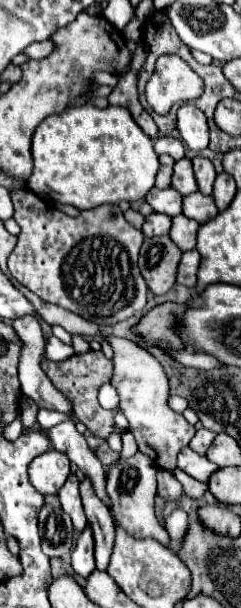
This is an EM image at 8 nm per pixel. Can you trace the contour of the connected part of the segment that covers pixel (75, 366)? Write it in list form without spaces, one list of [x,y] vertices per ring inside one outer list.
[[[90,349],[90,351],[86,351],[86,353],[72,355],[72,357],[68,357],[68,359],[64,359],[64,361],[58,361],[58,363],[48,361],[48,359],[44,357],[44,359],[42,359],[42,371],[48,375],[48,379],[52,381],[52,385],[70,399],[70,403],[72,403],[72,407],[74,407],[74,413],[78,413],[78,421],[82,421],[82,423],[88,427],[88,431],[92,431],[94,435],[106,439],[108,433],[110,433],[112,427],[114,427],[114,421],[110,421],[110,419],[114,419],[116,411],[106,411],[106,409],[102,409],[102,407],[98,405],[96,395],[98,395],[100,385],[108,383],[110,377],[112,377],[112,361],[106,359],[102,351],[92,351],[92,349]]]

